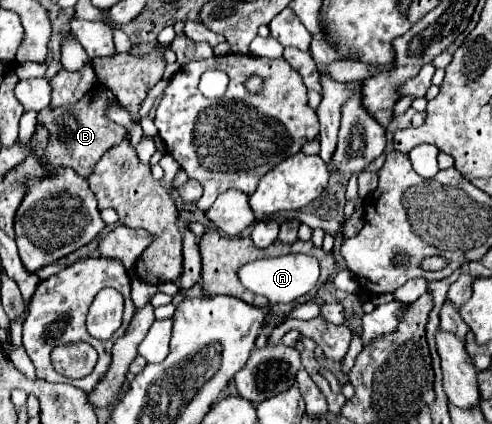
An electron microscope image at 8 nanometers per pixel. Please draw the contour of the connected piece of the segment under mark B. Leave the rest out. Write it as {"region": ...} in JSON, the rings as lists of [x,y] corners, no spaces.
{"region":[[[93,88],[91,92],[85,94],[83,100],[79,100],[73,106],[63,106],[63,108],[57,108],[57,110],[45,108],[45,110],[39,112],[37,120],[41,120],[51,132],[51,140],[49,140],[47,150],[45,150],[45,156],[47,156],[47,162],[51,166],[51,170],[61,164],[61,166],[73,168],[77,174],[87,178],[91,174],[93,166],[99,162],[99,158],[111,146],[115,146],[123,140],[123,136],[125,136],[123,126],[113,124],[113,122],[105,120],[105,116],[103,116],[107,96],[111,96],[109,90]]]}

